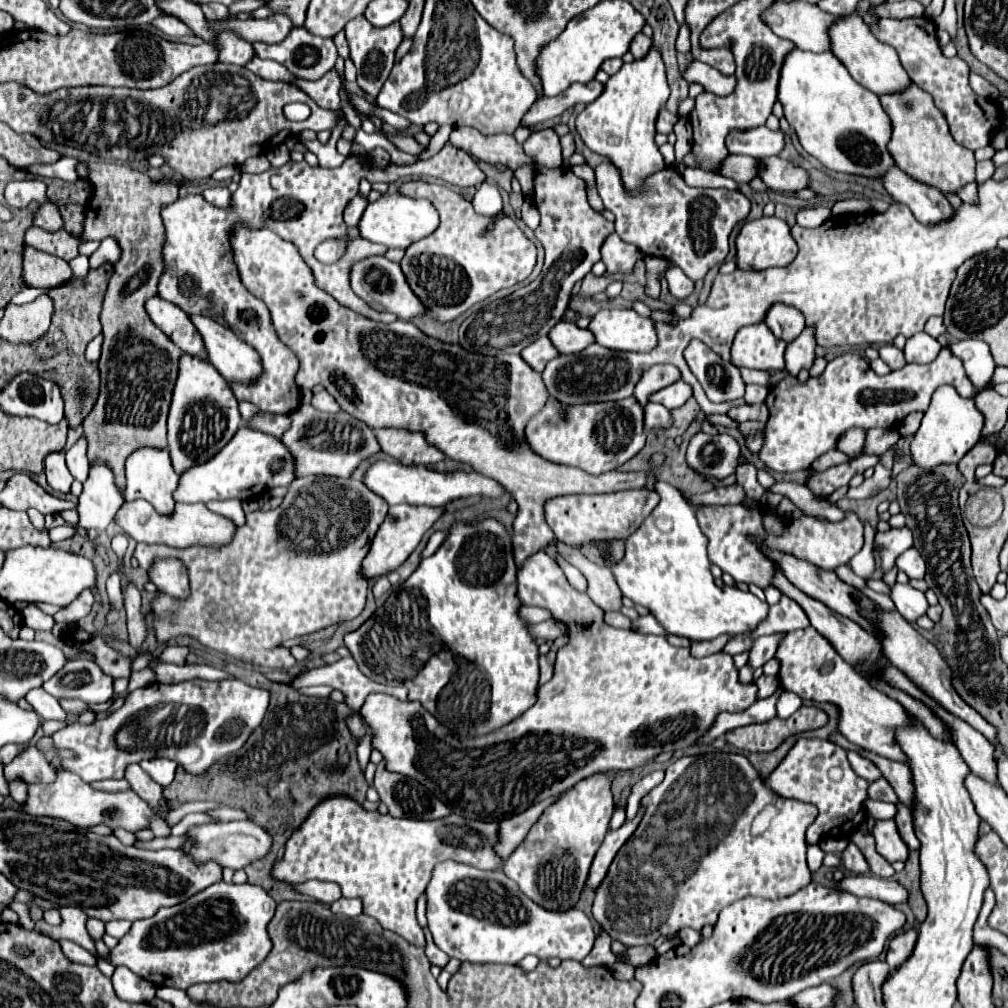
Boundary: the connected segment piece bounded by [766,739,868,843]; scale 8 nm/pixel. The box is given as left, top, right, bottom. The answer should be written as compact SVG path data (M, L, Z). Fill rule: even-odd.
M798 739L790 753L766 779L766 783L776 795L806 801L818 807L820 813L806 831L808 843L818 843L824 837L850 837L866 815L862 803L868 797L868 781L852 773L852 767L846 759L846 751L832 741Z

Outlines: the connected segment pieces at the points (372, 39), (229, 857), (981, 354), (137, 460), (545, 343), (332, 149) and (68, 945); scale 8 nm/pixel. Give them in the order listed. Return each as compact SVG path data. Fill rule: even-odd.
M358 15L352 21L348 21L348 25L344 29L346 29L348 45L350 45L350 59L354 61L356 69L358 69L358 85L362 87L362 91L366 95L376 97L392 71L394 53L396 53L398 45L402 43L400 25L392 23L388 27L374 27L364 15Z
M250 821L194 825L184 833L184 837L186 841L178 847L178 851L190 857L194 863L204 865L208 861L214 861L220 867L230 867L230 869L242 869L244 865L264 857L272 845L272 837L260 825L254 825Z
M964 339L950 345L952 353L962 359L966 375L976 387L982 387L986 381L990 381L994 373L994 359L990 353L990 347L984 341L978 339Z
M138 449L126 461L126 501L144 499L160 515L172 515L174 511L174 491L178 489L178 475L172 469L166 449Z
M548 337L536 339L532 345L528 345L528 347L522 351L524 361L526 361L528 365L532 365L532 369L536 369L536 371L544 371L544 365L546 365L550 359L558 357L558 355L560 355L558 349L554 349L554 345L552 345L552 341L550 341Z
M340 121L340 125L336 125L336 129L332 131L332 137L326 145L322 145L320 141L304 141L304 145L308 147L308 151L316 153L316 157L320 159L320 167L340 167L344 163L346 157L342 157L338 151L336 151L336 141L340 139L340 131L342 127L346 125L346 121Z
M58 939L58 943L60 943L60 949L62 949L62 953L70 959L70 961L78 961L78 963L86 963L86 965L94 965L96 961L94 961L94 957L86 951L86 949L82 949L80 945L76 945L76 943L72 943L72 941L68 941L68 939Z

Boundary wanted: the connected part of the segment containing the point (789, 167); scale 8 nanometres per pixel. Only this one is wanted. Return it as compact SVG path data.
M768 157L764 165L766 169L760 173L760 179L774 191L802 191L810 183L810 175L786 159Z

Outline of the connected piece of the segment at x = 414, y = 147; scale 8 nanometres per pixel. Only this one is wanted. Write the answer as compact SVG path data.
M394 133L388 137L400 151L406 151L406 153L412 153L412 155L420 155L422 151L426 151L424 145L420 145L414 137L408 137L404 133Z

